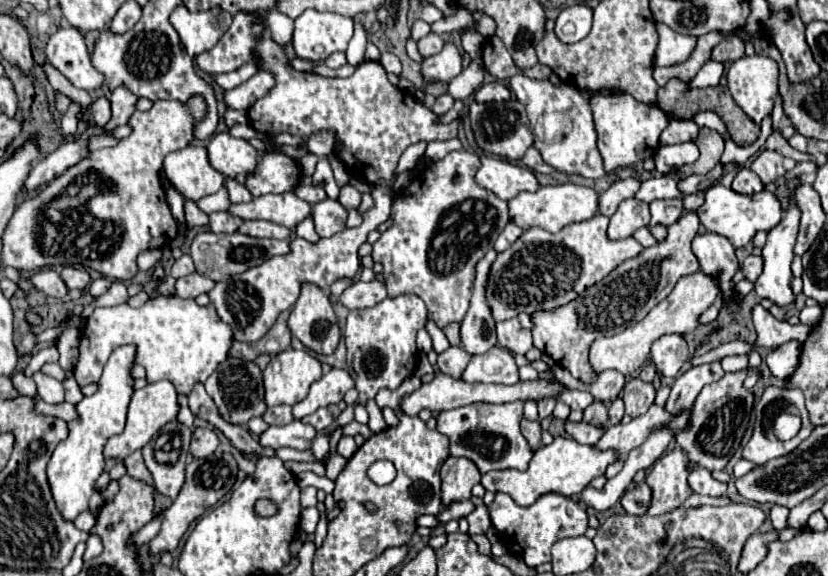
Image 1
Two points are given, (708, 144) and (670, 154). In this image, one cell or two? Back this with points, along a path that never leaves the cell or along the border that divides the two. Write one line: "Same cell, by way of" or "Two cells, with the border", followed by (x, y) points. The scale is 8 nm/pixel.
Two cells, with the border (675, 175), (675, 173), (680, 168), (683, 168), (683, 165), (693, 164), (700, 157), (699, 148), (694, 142)

